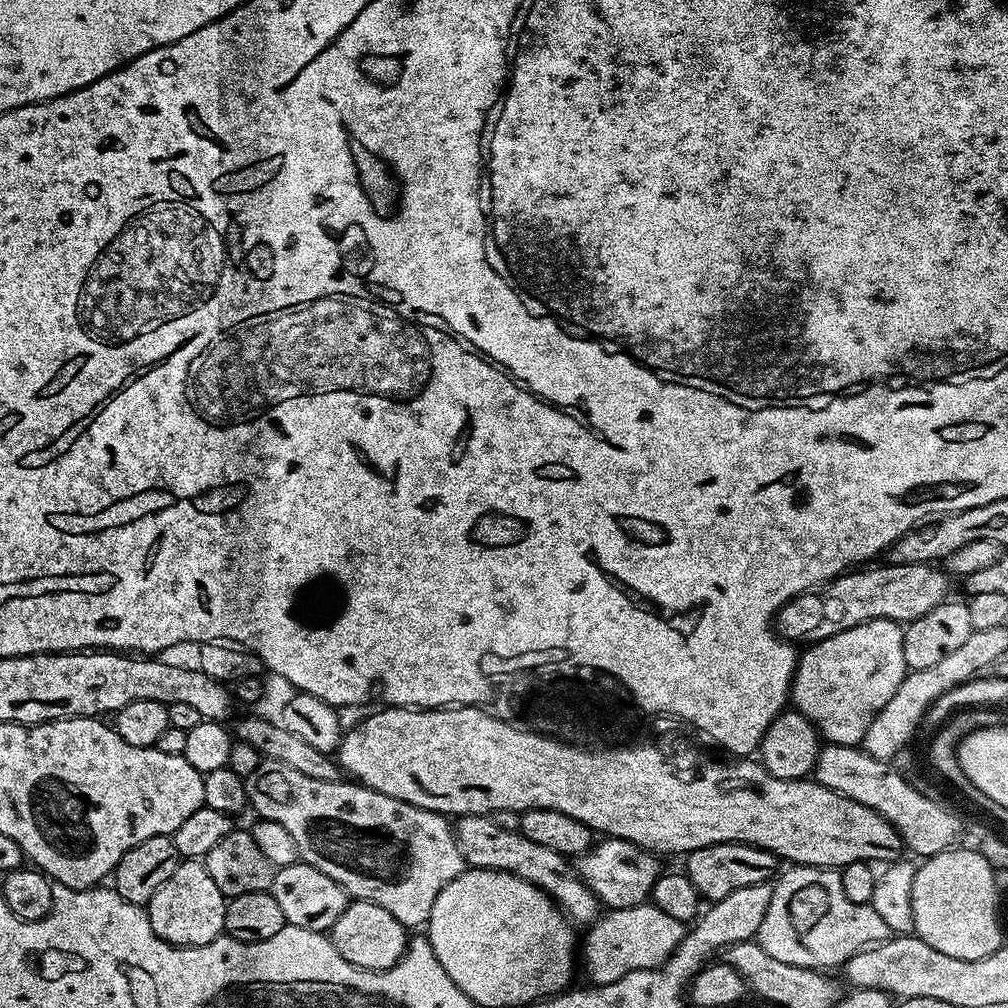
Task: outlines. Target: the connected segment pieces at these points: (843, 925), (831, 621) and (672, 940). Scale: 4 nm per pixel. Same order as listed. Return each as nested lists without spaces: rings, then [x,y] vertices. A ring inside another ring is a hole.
[[[792,866],[789,869],[784,877],[781,875],[775,881],[770,906],[758,933],[758,943],[762,950],[766,950],[766,954],[770,954],[770,958],[778,958],[778,962],[790,962],[790,966],[833,970],[832,968],[839,969],[862,949],[871,948],[873,944],[881,944],[889,939],[888,927],[886,922],[882,922],[878,910],[874,910],[871,904],[850,902],[850,898],[846,898],[837,869],[807,866]]]
[[[880,562],[875,566],[860,566],[829,580],[827,584],[803,592],[786,602],[776,611],[774,631],[789,642],[815,642],[825,640],[842,630],[850,630],[871,620],[907,622],[930,614],[934,606],[949,599],[950,577],[943,567],[935,563],[898,566]]]
[[[651,902],[633,908],[613,908],[605,911],[587,929],[588,937],[582,940],[582,964],[588,967],[593,985],[618,982],[634,970],[658,968],[674,954],[686,931],[685,921],[670,918]]]

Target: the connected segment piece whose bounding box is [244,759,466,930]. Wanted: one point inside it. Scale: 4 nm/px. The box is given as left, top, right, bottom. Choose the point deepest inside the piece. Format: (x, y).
(378, 848)

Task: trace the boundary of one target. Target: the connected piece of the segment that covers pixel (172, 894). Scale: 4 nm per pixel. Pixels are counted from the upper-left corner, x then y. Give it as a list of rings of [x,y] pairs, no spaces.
[[[196,858],[181,859],[178,870],[174,870],[158,890],[154,890],[146,905],[154,934],[177,948],[203,946],[218,939],[224,932],[227,909],[222,890],[214,886],[214,878],[210,878],[204,863]]]

